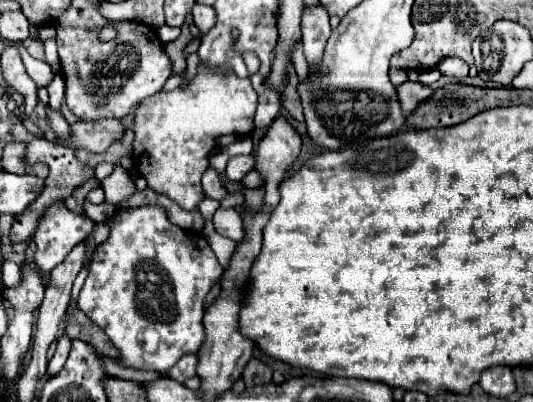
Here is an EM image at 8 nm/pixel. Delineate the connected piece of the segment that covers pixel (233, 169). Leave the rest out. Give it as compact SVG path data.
M238 155L238 157L232 157L228 161L228 167L226 167L226 177L232 179L232 181L240 181L248 169L252 169L254 165L254 157L252 155Z

